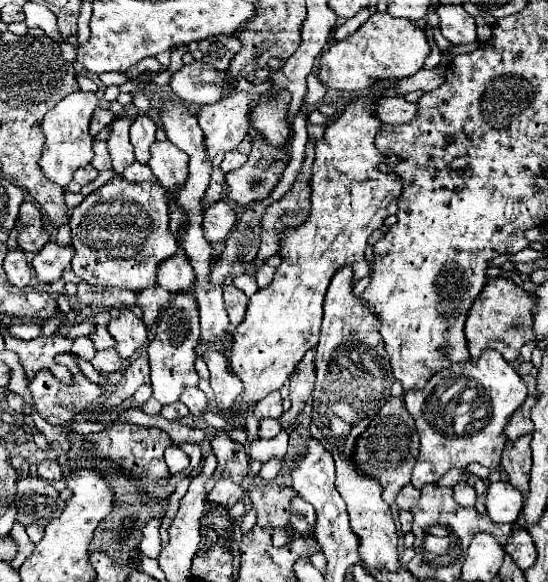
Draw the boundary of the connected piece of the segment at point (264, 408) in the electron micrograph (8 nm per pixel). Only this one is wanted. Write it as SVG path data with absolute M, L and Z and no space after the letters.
M273 391L265 399L257 401L253 405L253 413L255 413L257 419L267 419L267 417L279 419L283 415L283 397L281 397L281 393Z

